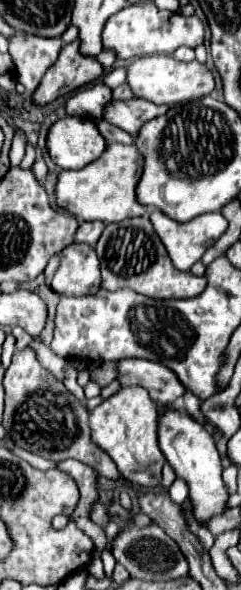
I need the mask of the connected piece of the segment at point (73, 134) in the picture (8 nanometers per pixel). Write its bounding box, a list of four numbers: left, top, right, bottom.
[47,117,105,169]

